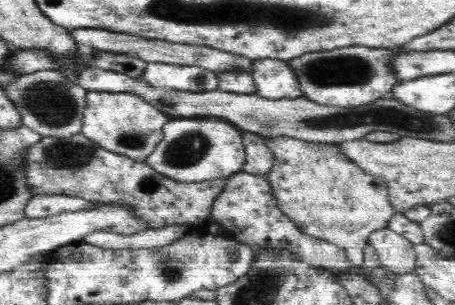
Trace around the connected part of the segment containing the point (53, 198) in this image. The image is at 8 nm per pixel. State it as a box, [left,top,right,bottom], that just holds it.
[24,194,93,219]

